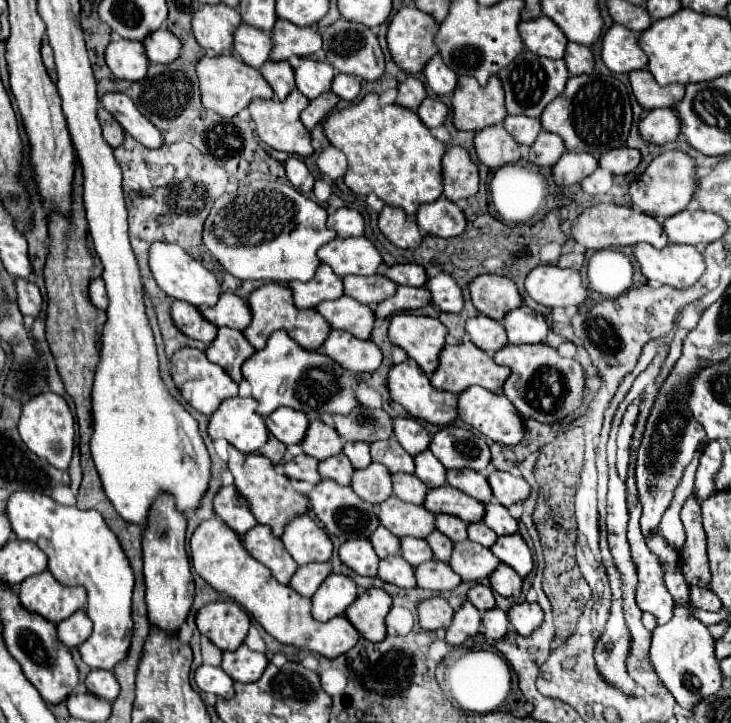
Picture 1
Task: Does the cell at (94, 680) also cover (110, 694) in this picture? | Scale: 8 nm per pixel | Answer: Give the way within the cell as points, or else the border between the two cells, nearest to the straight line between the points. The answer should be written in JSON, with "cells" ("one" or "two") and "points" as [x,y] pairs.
{"cells":"one","points":[[101,688]]}

